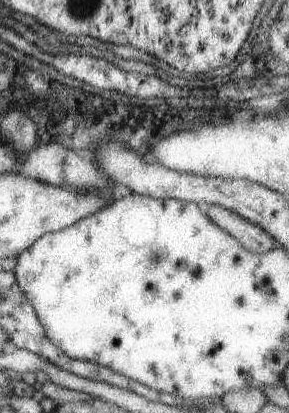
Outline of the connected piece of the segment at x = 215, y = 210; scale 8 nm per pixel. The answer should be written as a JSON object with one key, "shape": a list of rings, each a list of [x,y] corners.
{"shape":[[[209,204],[206,217],[240,243],[246,251],[259,254],[272,248],[272,239],[261,227],[216,204]]]}

